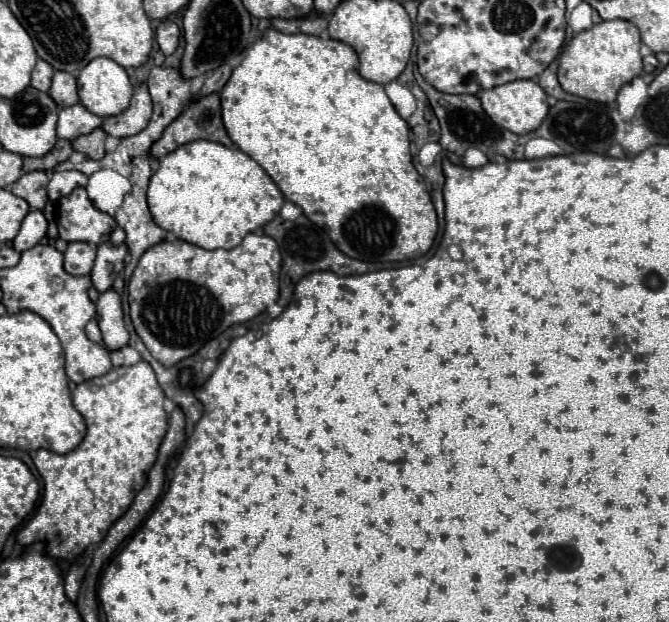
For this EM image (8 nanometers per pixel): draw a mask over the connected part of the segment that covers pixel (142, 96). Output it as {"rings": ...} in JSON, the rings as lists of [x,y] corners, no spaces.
{"rings":[[[139,85],[139,87],[135,87],[129,107],[115,117],[107,117],[101,125],[101,129],[105,129],[107,135],[123,139],[123,137],[143,131],[151,119],[151,113],[153,113],[153,105],[151,105],[151,97],[147,93],[147,85]]]}

